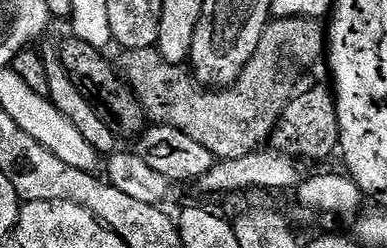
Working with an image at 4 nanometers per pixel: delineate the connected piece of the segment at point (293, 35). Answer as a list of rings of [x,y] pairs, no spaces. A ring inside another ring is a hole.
[[[279,17],[270,20],[263,31],[263,39],[259,39],[259,47],[255,55],[243,67],[236,83],[223,89],[210,89],[203,87],[197,78],[185,65],[172,65],[163,59],[163,55],[156,48],[151,49],[126,49],[120,55],[119,69],[123,74],[133,94],[145,108],[145,116],[153,125],[166,125],[175,131],[183,131],[195,143],[200,143],[211,151],[217,161],[230,161],[243,159],[243,155],[257,152],[270,140],[277,121],[283,115],[291,96],[289,90],[289,61],[285,58],[285,45],[289,45],[289,53],[297,61],[322,60],[327,49],[327,29],[320,20],[312,17]]]

